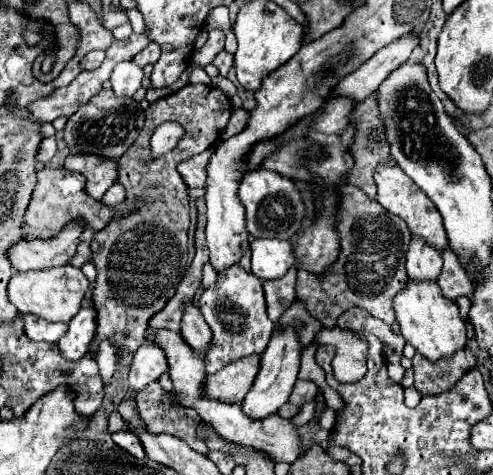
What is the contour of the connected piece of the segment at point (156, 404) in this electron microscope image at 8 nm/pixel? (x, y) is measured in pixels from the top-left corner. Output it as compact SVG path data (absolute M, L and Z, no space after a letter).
M158 381L144 387L136 397L138 413L146 423L150 433L168 433L182 439L188 447L198 453L206 453L206 443L202 443L192 431L190 421L202 421L192 407L178 407L170 403L170 393L166 393Z

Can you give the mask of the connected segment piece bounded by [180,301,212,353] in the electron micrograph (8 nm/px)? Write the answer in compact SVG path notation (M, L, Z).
M192 301L192 305L188 305L188 309L184 309L184 321L182 321L182 329L180 329L182 339L194 349L194 351L204 351L210 345L212 333L206 325L206 321L200 315L200 309L196 307L196 303Z

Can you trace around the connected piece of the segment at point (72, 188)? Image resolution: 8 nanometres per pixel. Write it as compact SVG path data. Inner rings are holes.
M40 169L36 173L36 179L38 181L32 193L32 201L24 213L26 227L22 227L22 239L52 239L60 233L60 229L64 229L64 225L68 225L68 221L82 219L84 233L80 235L80 245L76 249L76 255L72 257L72 261L68 261L72 267L82 267L84 263L92 261L92 251L90 251L90 241L94 237L92 233L102 231L112 219L124 217L142 207L140 201L136 201L136 205L128 205L128 201L124 201L120 205L108 207L102 201L92 199L84 189L86 177L82 173L70 173L64 169Z

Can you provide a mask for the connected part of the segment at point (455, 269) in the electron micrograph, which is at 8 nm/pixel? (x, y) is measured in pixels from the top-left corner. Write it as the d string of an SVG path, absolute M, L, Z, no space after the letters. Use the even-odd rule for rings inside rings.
M444 251L442 259L444 259L444 265L442 265L442 273L438 277L438 285L444 293L444 297L454 301L460 295L470 295L472 281L464 273L464 267L462 267L458 255L454 251Z

